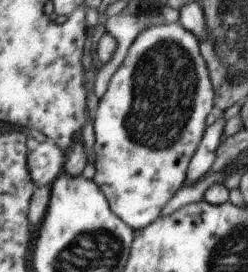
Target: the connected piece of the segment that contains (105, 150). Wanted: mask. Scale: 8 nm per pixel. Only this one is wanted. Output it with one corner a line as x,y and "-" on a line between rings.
180,21
153,25
142,30
130,45
122,64
108,83
94,112
94,153
96,173
93,180
107,196
111,209
134,231
144,229
159,219
162,207
183,187
187,179
188,161
198,151
202,135
206,135
204,119
212,111
215,93
199,38

